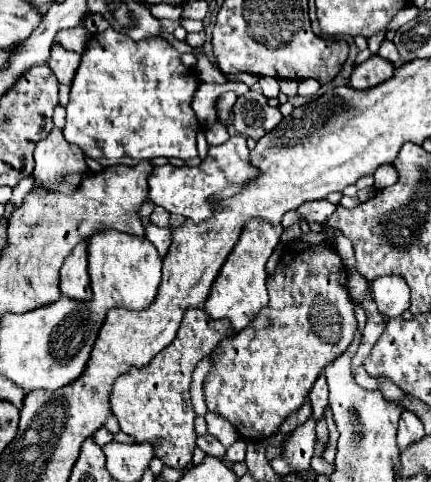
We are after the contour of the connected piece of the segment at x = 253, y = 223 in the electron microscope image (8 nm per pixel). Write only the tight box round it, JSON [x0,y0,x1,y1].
[204,220,282,332]

